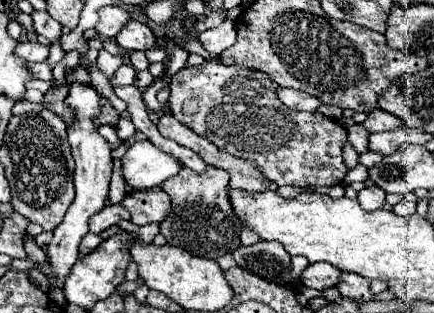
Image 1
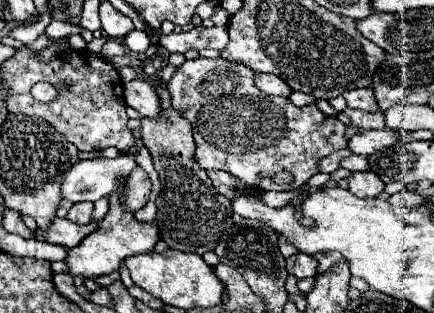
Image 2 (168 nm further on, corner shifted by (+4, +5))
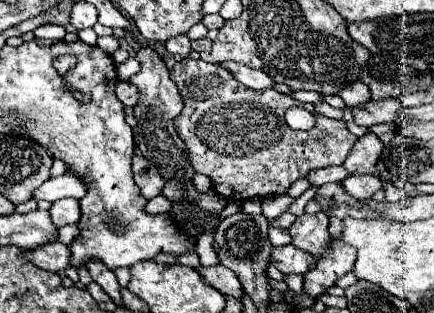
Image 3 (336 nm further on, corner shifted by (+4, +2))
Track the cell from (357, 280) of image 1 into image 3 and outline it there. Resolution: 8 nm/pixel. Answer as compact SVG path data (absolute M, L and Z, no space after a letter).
M316 213L316 215L300 215L288 229L292 235L292 245L312 253L314 257L320 257L328 245L328 215Z

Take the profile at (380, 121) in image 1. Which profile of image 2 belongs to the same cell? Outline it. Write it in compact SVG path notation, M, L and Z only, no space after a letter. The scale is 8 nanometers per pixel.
M362 88L362 90L350 90L344 94L346 102L350 108L358 108L362 112L380 112L378 102L374 100L372 88Z

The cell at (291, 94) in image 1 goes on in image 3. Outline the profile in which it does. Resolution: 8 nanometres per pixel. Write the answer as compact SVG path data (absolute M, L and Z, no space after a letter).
M226 61L226 63L220 63L222 67L226 67L234 79L242 85L246 85L248 89L254 89L254 91L260 91L260 89L268 89L268 87L274 87L274 81L264 73L264 71L258 71L258 69L250 69L242 63L234 63L234 61Z

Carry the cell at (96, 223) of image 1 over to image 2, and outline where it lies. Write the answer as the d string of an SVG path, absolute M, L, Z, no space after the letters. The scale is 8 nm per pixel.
M78 202L68 210L68 220L74 224L90 224L92 222L92 212L94 212L94 204L90 202Z

